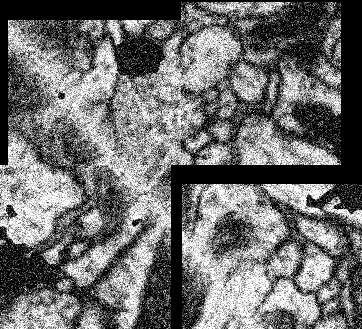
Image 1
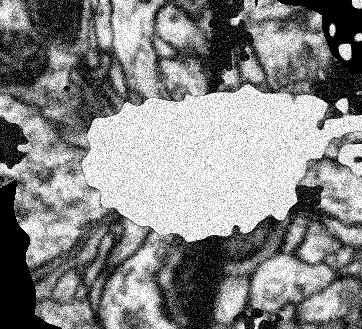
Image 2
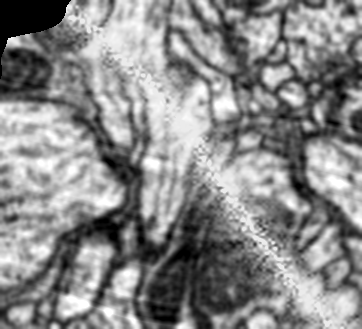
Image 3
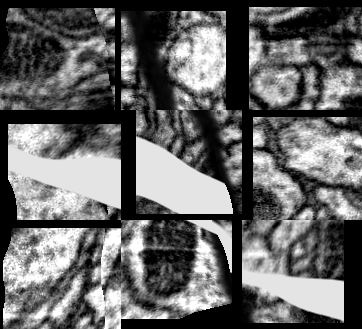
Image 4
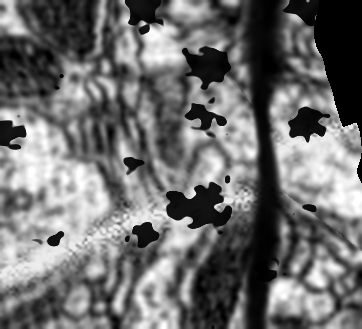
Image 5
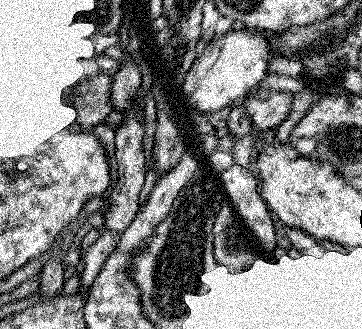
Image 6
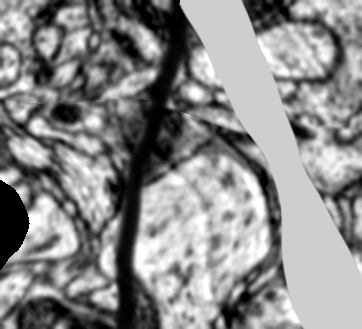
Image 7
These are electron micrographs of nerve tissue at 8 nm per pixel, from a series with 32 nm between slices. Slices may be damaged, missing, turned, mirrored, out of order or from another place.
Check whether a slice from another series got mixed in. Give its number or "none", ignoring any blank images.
7

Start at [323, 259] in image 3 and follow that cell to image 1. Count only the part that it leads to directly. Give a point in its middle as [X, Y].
[318, 268]

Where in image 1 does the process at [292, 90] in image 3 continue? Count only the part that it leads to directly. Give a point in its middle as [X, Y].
[250, 84]

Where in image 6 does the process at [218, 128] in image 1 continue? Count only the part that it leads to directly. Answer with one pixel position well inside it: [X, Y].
[242, 155]

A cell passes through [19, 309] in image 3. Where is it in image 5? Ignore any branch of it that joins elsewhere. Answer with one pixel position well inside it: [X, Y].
[77, 304]

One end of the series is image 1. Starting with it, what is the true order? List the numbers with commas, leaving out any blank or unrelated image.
1, 4, 6, 5, 2, 3

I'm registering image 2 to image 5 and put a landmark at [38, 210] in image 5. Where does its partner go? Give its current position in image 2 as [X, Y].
[62, 184]

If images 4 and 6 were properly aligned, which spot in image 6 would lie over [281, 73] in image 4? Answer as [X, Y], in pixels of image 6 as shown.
[272, 94]

